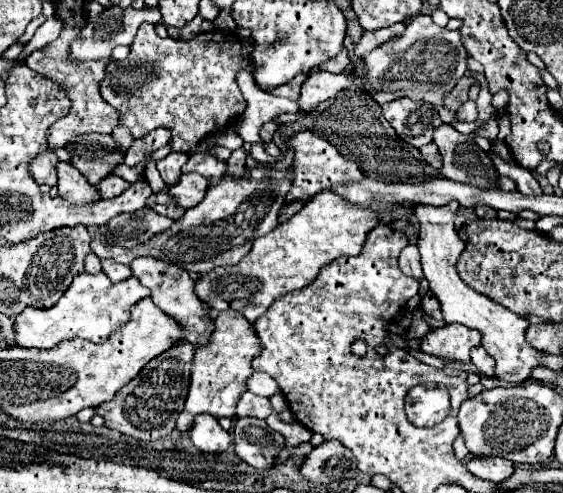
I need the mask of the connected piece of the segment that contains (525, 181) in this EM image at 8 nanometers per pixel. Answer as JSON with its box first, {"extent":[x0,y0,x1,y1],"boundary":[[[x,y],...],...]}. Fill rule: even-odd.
{"extent":[489,150,543,196],"boundary":[[[491,150],[489,154],[491,154],[491,160],[495,162],[497,172],[499,172],[501,176],[511,176],[511,178],[515,180],[517,190],[519,190],[521,194],[525,194],[525,196],[541,196],[541,194],[543,194],[543,192],[541,192],[539,182],[531,176],[531,172],[529,172],[529,170],[525,170],[525,168],[517,166],[515,162],[511,162],[511,164],[503,162],[503,160],[493,152],[493,150]]]}

